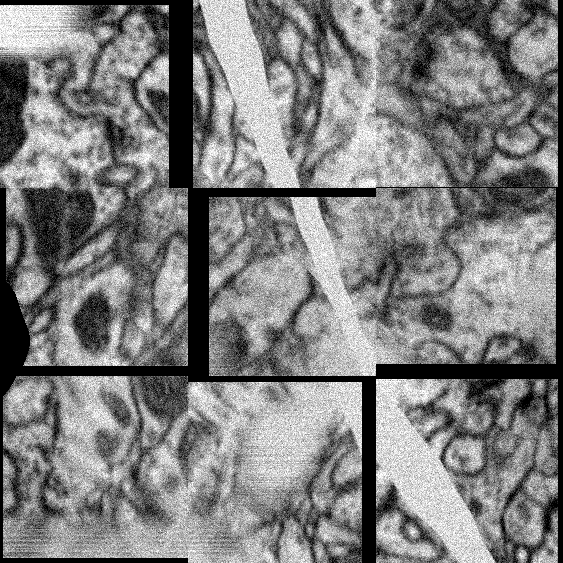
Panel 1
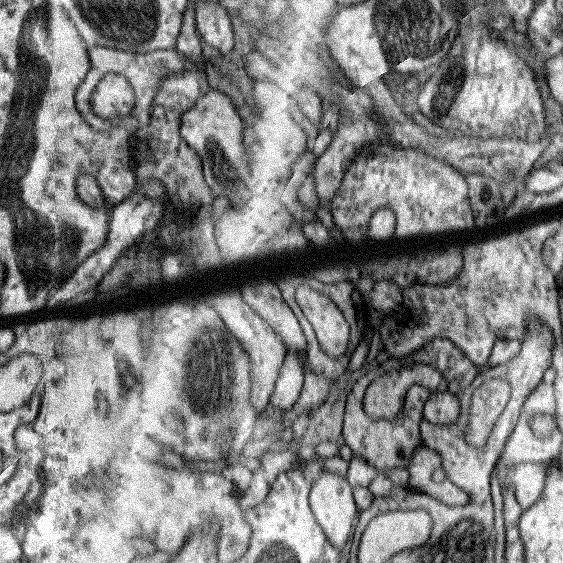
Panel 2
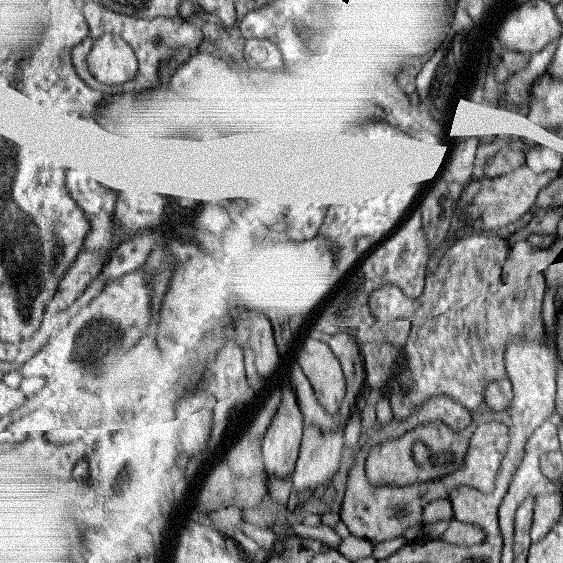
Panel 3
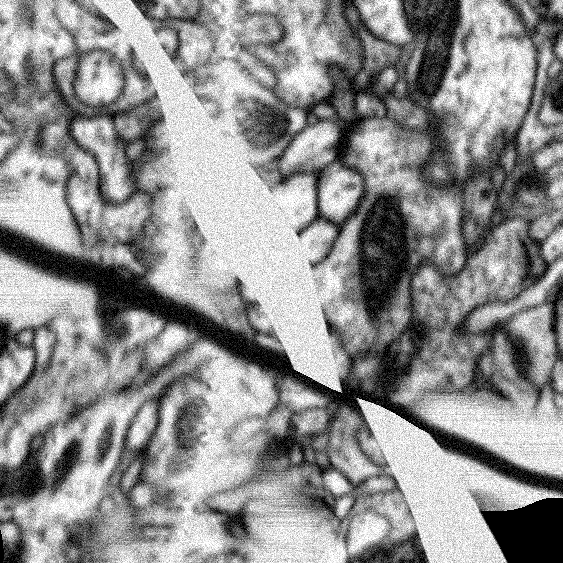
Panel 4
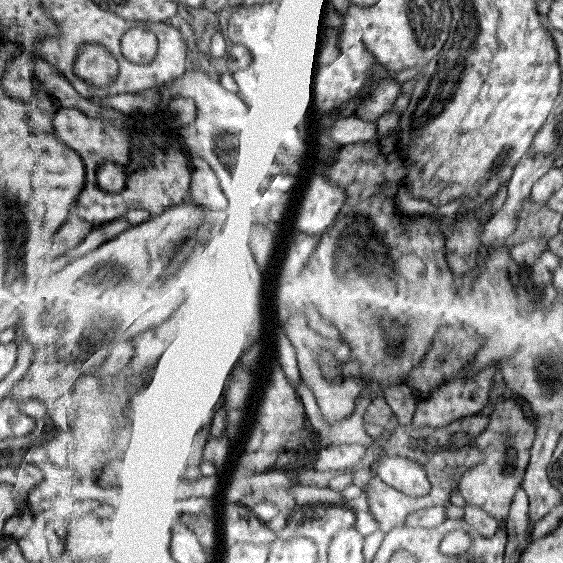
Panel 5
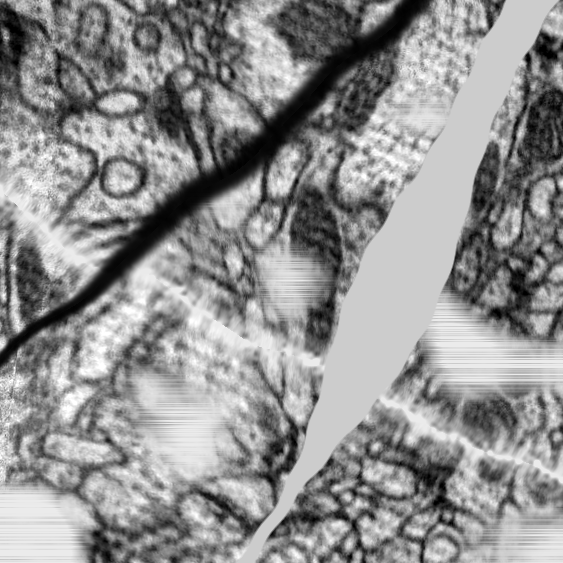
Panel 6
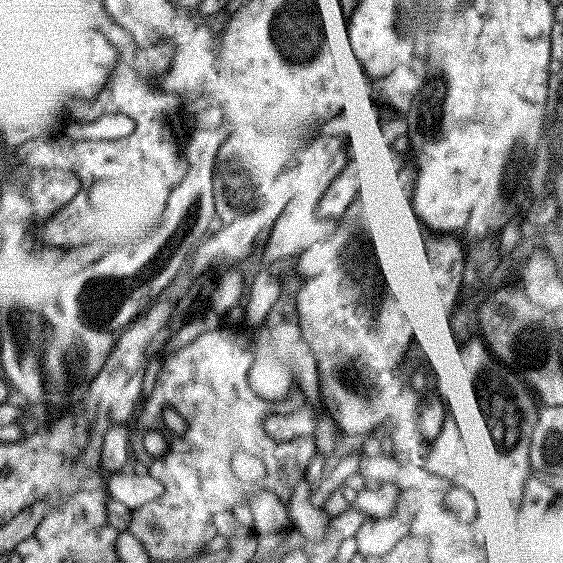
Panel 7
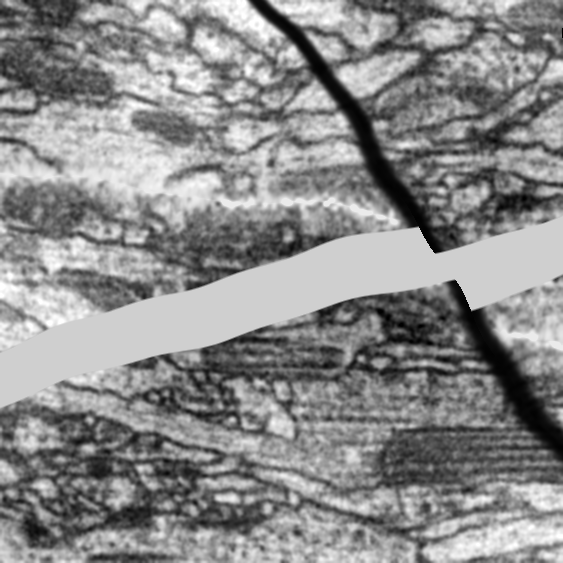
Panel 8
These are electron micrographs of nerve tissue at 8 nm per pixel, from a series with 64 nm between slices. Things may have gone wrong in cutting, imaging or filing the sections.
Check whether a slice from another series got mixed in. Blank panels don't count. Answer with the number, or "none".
8

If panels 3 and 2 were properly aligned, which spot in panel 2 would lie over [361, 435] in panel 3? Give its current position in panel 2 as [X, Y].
[360, 370]

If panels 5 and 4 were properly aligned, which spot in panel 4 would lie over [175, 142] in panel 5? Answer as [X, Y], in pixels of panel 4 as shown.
[151, 166]

